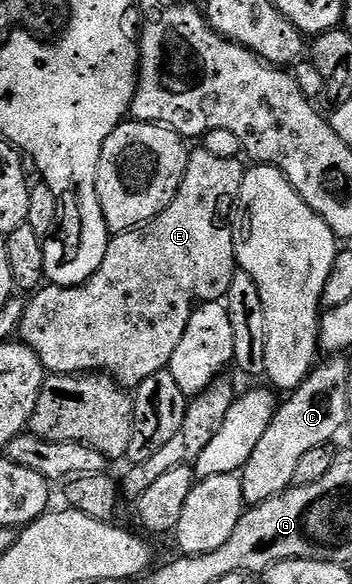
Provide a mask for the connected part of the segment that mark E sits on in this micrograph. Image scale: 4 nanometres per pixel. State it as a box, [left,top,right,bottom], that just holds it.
[18,149,246,389]

